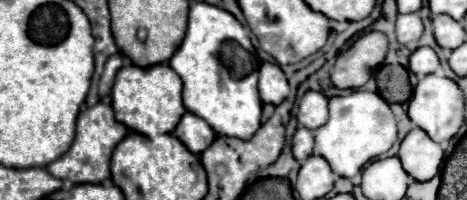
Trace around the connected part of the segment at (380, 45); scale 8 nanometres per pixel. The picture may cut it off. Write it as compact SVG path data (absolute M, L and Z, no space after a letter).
M370 31L358 37L348 51L342 51L330 73L338 89L362 87L376 69L384 63L388 53L388 39L380 31Z

